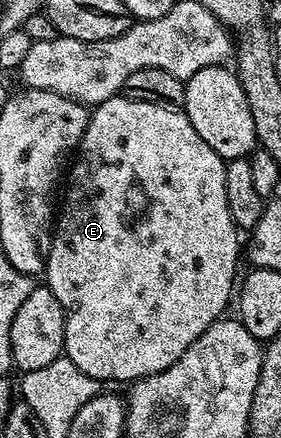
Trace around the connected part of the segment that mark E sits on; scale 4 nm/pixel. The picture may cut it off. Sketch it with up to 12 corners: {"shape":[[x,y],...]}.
{"shape":[[91,109],[46,285],[63,355],[158,374],[225,315],[226,161]]}

